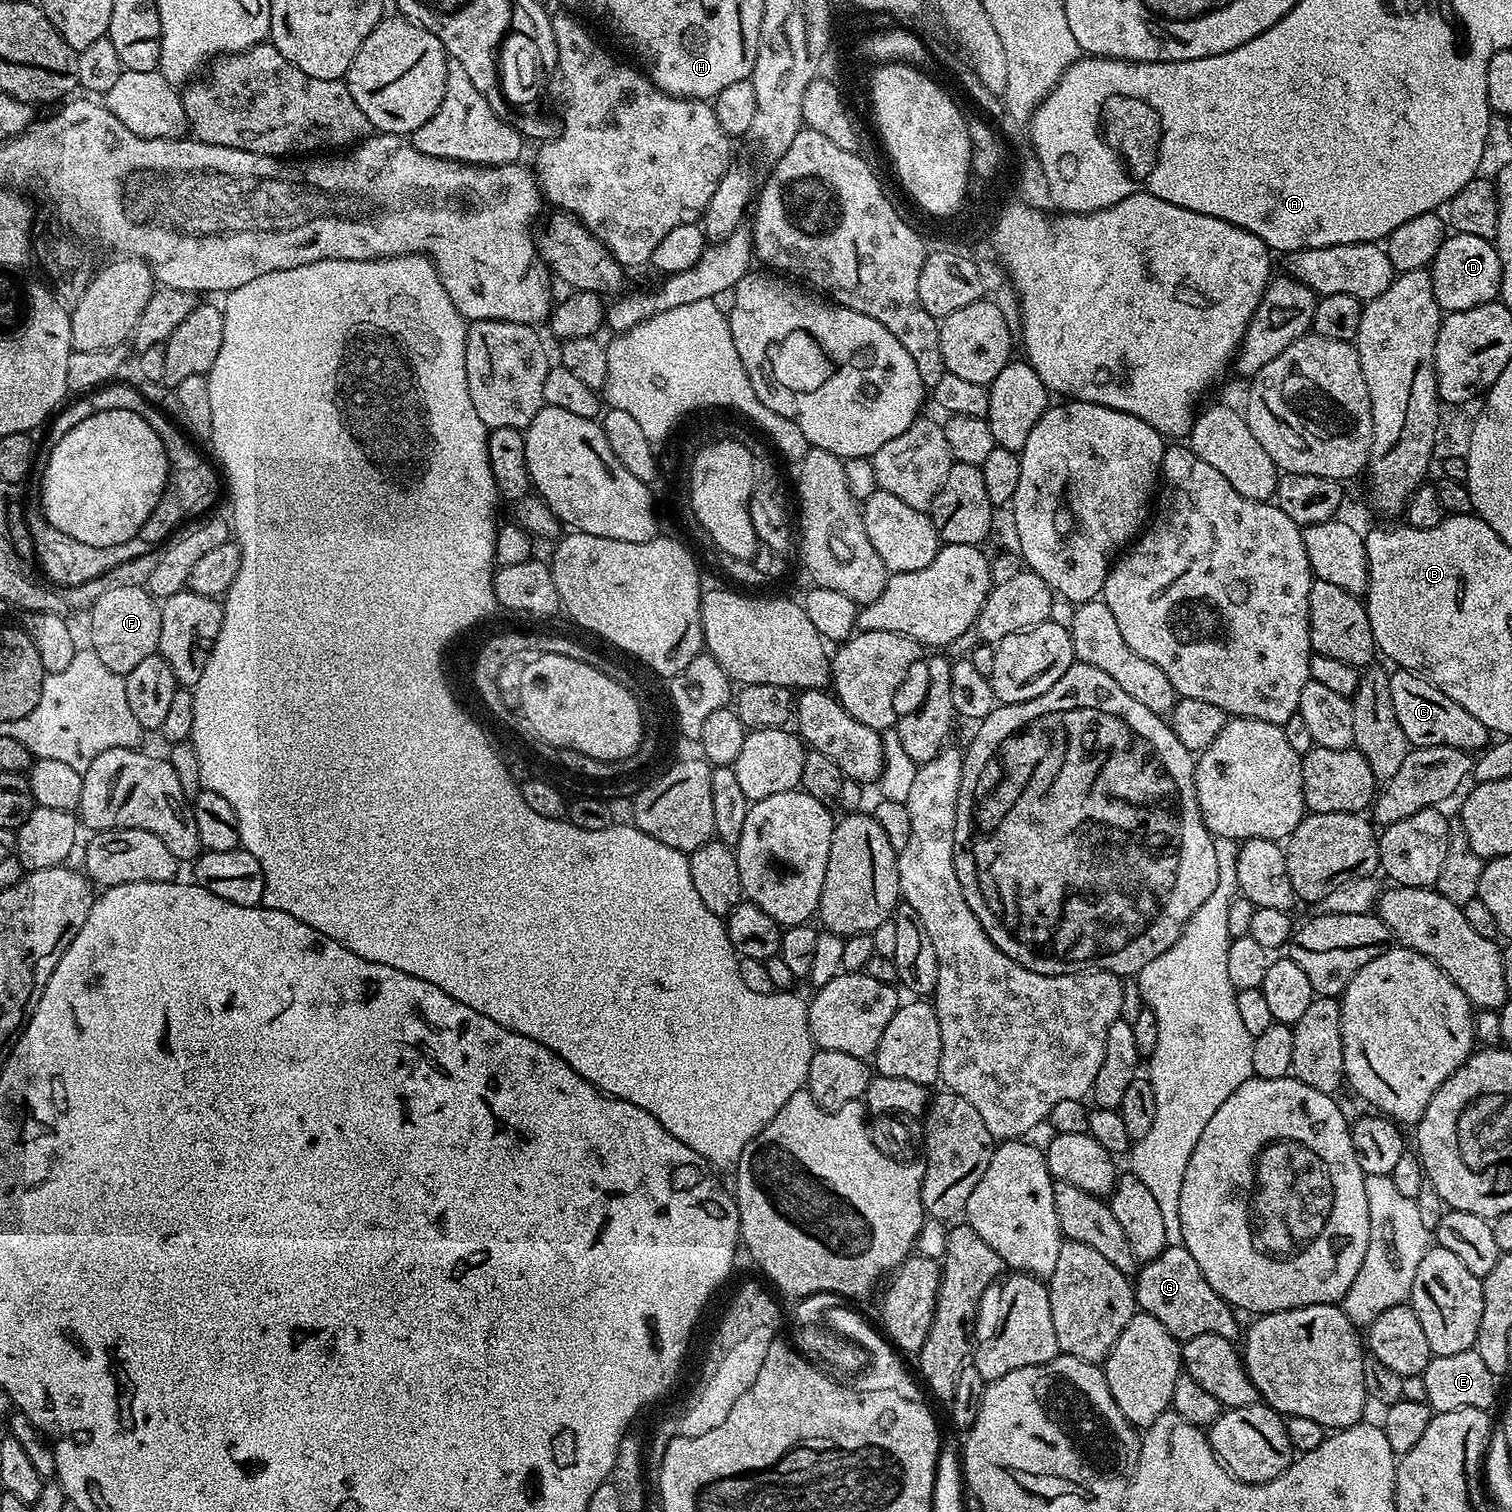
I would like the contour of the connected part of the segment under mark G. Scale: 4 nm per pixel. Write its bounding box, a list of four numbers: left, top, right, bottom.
[1134,1244,1242,1342]

